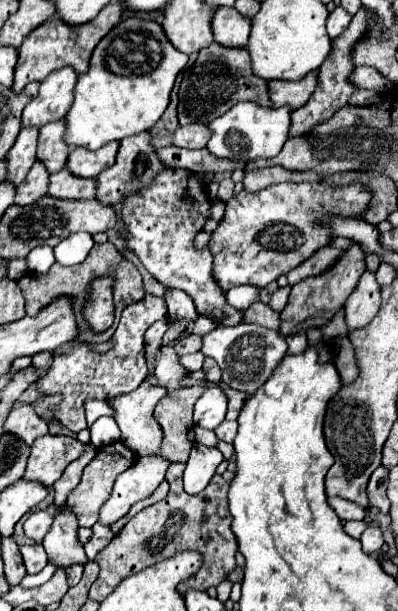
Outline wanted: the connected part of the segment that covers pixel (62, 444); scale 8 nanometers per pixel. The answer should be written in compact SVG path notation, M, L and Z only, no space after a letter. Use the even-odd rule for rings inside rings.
M43 435L31 445L31 455L25 471L25 479L41 481L51 487L65 467L83 455L87 443L81 443L69 435Z

